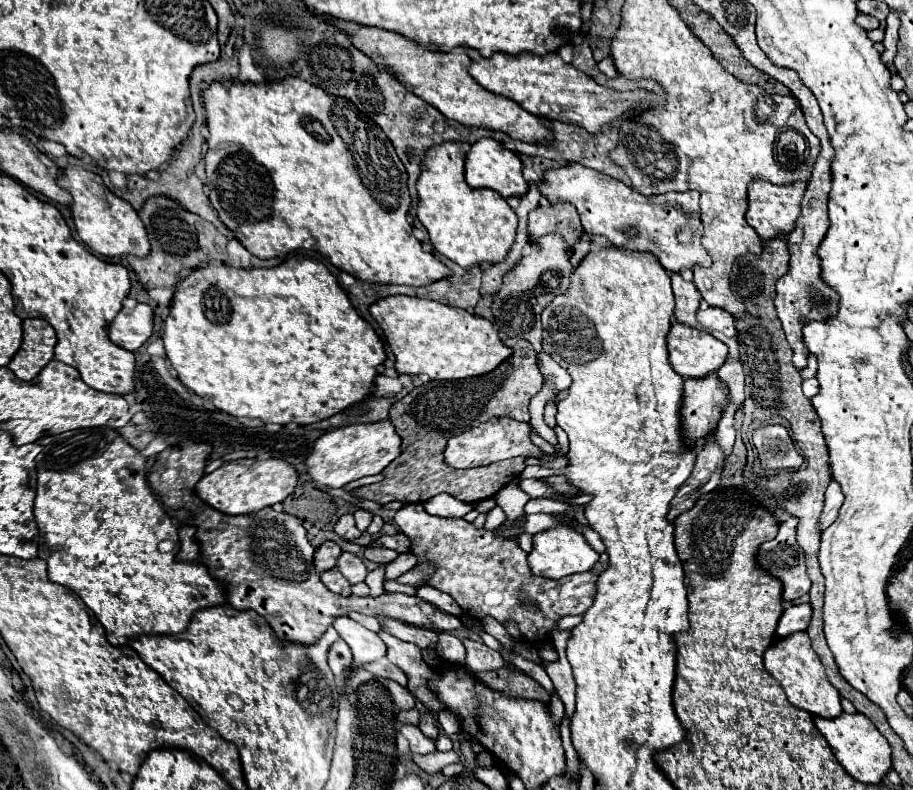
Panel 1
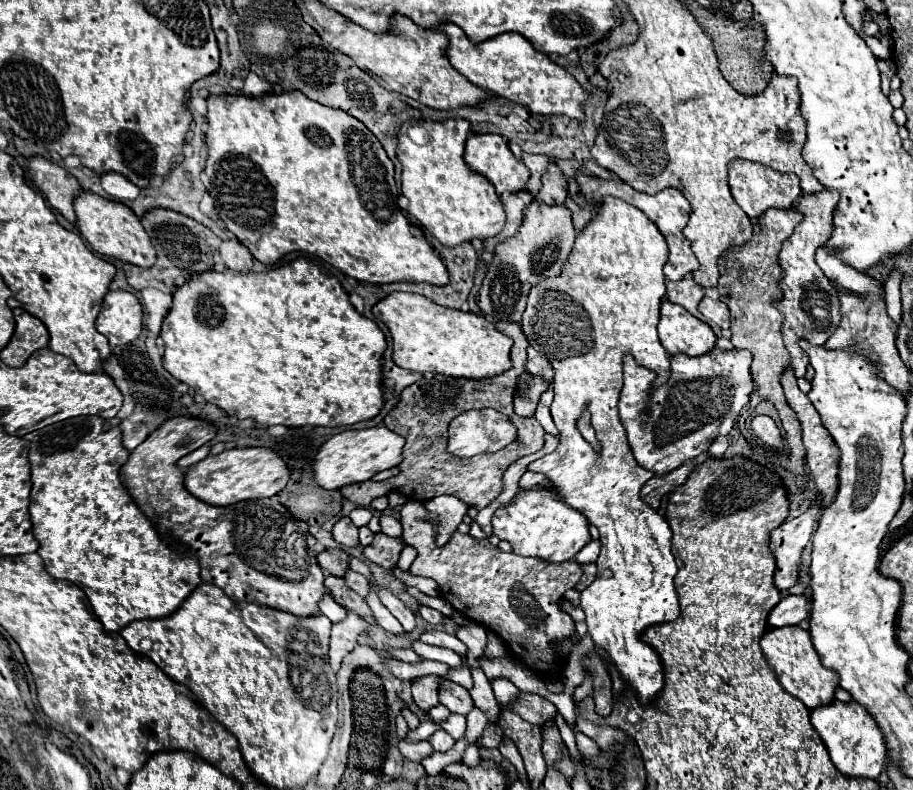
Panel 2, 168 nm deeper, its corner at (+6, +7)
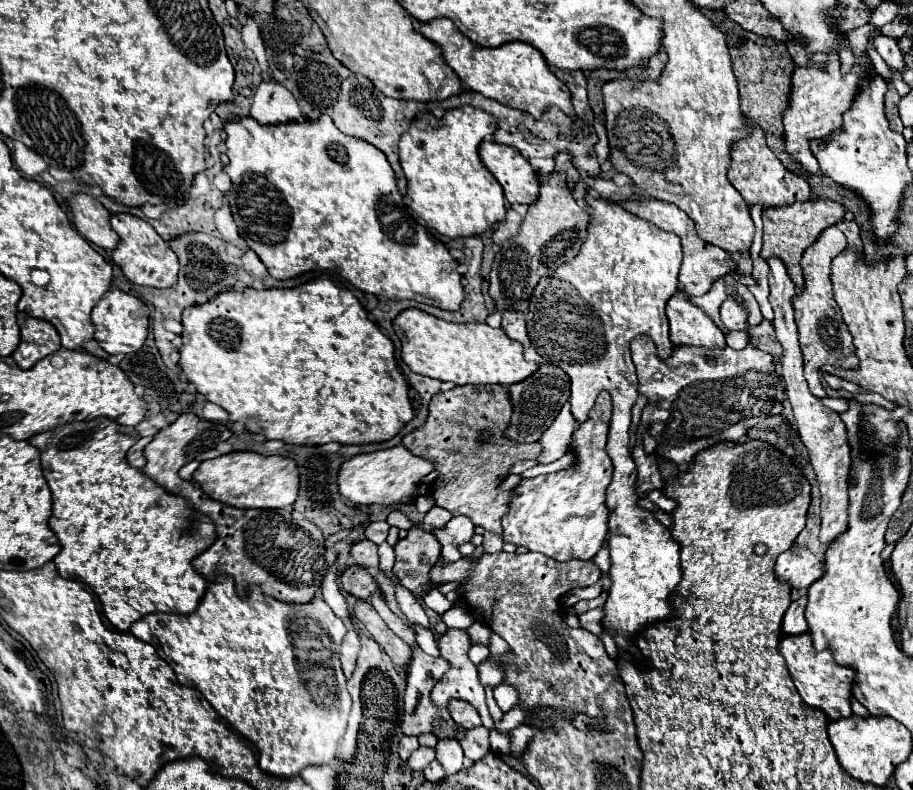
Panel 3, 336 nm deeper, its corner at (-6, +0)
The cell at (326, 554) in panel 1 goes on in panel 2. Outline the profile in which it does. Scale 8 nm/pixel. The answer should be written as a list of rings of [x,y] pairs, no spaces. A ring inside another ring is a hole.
[[[325,549],[317,555],[317,559],[319,559],[323,573],[327,573],[327,575],[345,577],[345,573],[349,569],[349,555],[341,549]],[[341,553],[343,553],[343,561],[341,561]]]

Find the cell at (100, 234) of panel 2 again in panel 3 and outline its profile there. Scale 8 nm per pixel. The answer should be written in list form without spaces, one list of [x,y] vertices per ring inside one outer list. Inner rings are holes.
[[[113,214],[111,228],[119,234],[119,244],[111,252],[111,258],[115,264],[121,266],[125,278],[129,278],[135,284],[153,286],[153,288],[169,288],[177,282],[177,272],[179,272],[177,256],[169,248],[169,244],[153,230],[151,224],[131,214]]]

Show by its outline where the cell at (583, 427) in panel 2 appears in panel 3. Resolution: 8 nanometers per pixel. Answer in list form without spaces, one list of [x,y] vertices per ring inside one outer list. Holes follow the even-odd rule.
[[[601,392],[595,406],[589,412],[589,418],[573,432],[571,448],[573,448],[573,452],[577,452],[577,464],[569,470],[561,470],[555,474],[523,480],[515,488],[515,492],[519,496],[513,498],[511,508],[509,508],[507,516],[503,518],[503,540],[505,542],[511,542],[515,546],[525,546],[531,552],[545,554],[545,556],[559,560],[559,562],[567,562],[573,558],[591,560],[599,552],[599,548],[607,540],[609,510],[605,506],[605,490],[613,480],[613,462],[605,450],[609,420],[611,420],[611,396],[607,392]]]

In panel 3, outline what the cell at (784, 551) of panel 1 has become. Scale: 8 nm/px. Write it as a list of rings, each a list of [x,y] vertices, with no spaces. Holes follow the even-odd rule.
[[[793,544],[793,548],[783,552],[775,564],[775,576],[791,588],[809,588],[823,570],[823,562],[819,562],[809,548],[799,544]]]

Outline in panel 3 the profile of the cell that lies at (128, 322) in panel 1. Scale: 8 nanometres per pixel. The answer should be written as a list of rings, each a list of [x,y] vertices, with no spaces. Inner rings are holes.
[[[117,288],[109,290],[101,298],[101,302],[91,312],[91,320],[95,324],[95,340],[109,354],[137,352],[147,340],[147,328],[149,328],[149,308],[147,308],[147,304],[141,302],[137,296],[125,294]]]

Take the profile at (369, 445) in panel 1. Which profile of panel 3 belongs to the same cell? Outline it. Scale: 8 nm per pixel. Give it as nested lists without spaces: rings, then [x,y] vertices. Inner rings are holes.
[[[403,444],[377,450],[369,454],[357,454],[347,460],[345,466],[339,468],[337,484],[341,496],[351,500],[353,504],[383,504],[383,506],[397,506],[409,504],[415,500],[415,488],[423,476],[433,470],[433,464],[425,458],[413,456]]]

